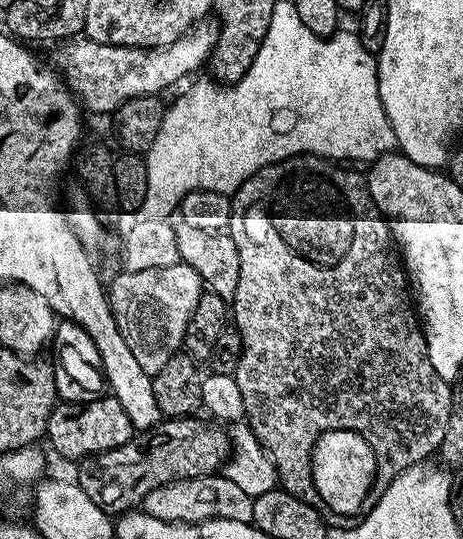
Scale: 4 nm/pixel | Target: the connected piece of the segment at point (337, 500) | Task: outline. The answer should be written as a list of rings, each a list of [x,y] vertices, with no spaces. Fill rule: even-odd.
[[[344,429],[338,431],[324,431],[316,436],[320,441],[316,451],[316,475],[312,475],[308,481],[312,485],[314,497],[320,497],[321,514],[349,513],[348,511],[360,510],[366,513],[386,493],[388,486],[384,479],[376,473],[376,453],[373,442],[364,435],[355,438],[347,435]],[[352,467],[356,470],[356,479],[352,476]]]

